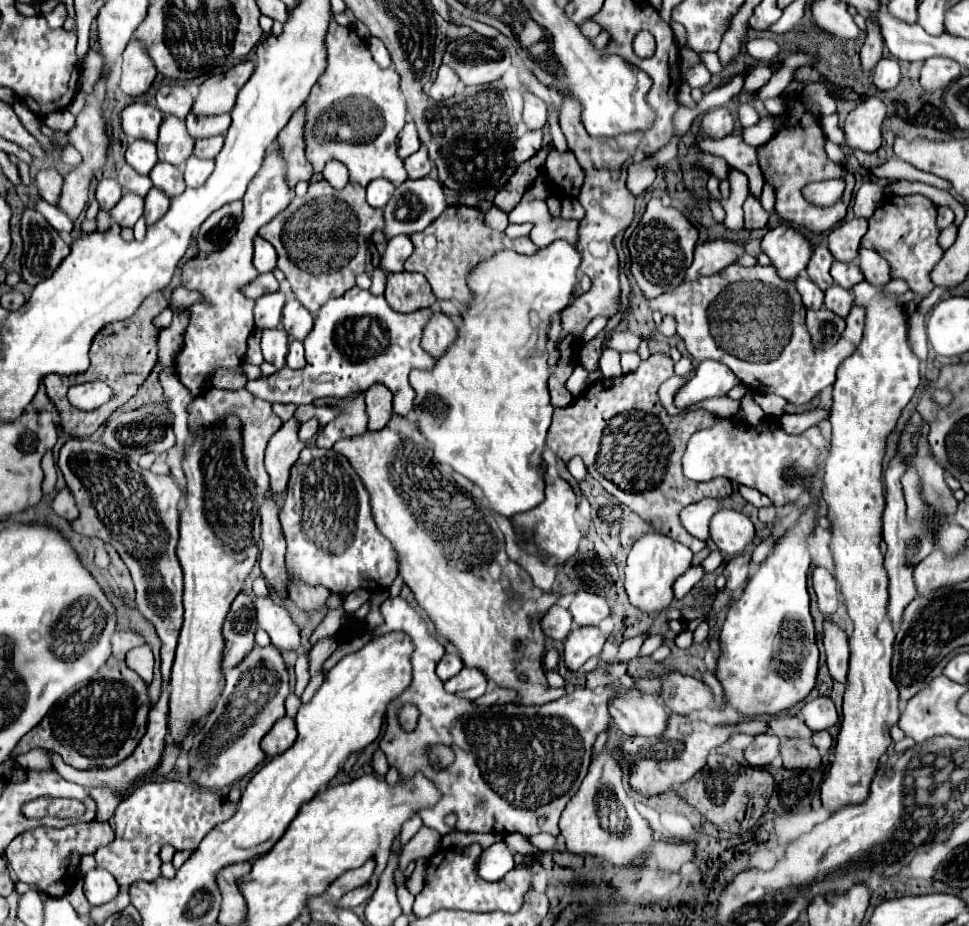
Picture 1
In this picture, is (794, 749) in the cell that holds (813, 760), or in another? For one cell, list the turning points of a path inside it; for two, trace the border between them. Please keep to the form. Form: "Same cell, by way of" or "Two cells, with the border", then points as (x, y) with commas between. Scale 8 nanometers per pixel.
Same cell, by way of (803, 756)

